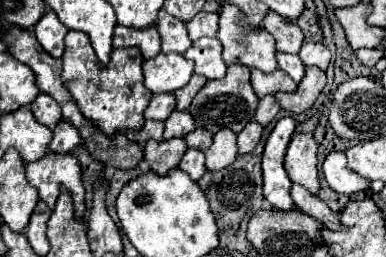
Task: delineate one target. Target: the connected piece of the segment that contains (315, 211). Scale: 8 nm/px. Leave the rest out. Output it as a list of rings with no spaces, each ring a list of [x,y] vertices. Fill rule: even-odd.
[[[292,184],[290,196],[292,196],[294,206],[298,210],[314,216],[316,220],[320,220],[330,230],[340,230],[340,214],[338,212],[332,212],[318,196],[314,196],[312,192],[308,192],[304,186]]]

